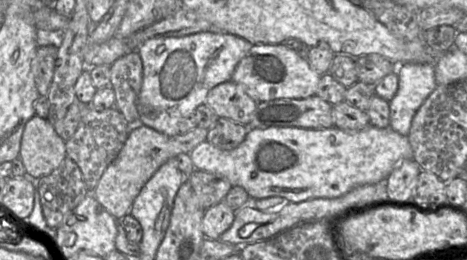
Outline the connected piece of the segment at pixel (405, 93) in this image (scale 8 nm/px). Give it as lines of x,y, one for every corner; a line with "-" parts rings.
421,63
399,64
399,89
390,104
390,127
408,136
412,120
424,101
437,87
435,65

